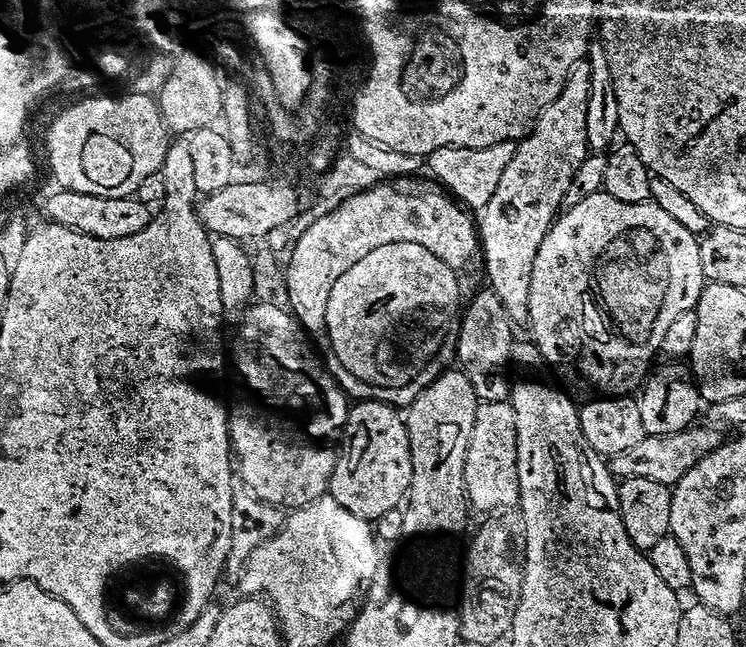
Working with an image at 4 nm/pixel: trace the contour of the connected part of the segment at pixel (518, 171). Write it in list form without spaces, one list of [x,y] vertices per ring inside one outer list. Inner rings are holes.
[[[587,58],[574,62],[562,86],[562,94],[554,98],[537,114],[536,123],[532,125],[527,136],[517,143],[514,158],[510,158],[506,170],[502,170],[502,178],[498,178],[498,186],[491,196],[490,202],[478,210],[478,248],[484,252],[484,272],[488,275],[490,291],[498,294],[498,302],[502,302],[502,310],[506,310],[508,319],[513,325],[528,324],[528,295],[530,294],[530,274],[534,270],[534,258],[538,254],[538,246],[542,246],[542,238],[546,238],[548,228],[558,215],[558,206],[564,204],[564,195],[574,178],[574,170],[578,170],[582,159],[582,116],[588,105],[590,94],[590,62]]]

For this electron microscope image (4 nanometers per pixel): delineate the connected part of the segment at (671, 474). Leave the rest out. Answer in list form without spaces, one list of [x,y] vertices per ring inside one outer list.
[[[693,423],[680,432],[654,434],[653,436],[646,434],[634,446],[612,454],[610,467],[613,476],[617,478],[651,478],[654,482],[662,482],[669,486],[676,484],[678,478],[682,478],[682,474],[686,474],[686,470],[690,470],[690,466],[694,466],[694,462],[706,458],[706,454],[710,454],[726,439],[725,433],[720,433],[721,429],[715,423],[712,423],[713,425],[700,423]]]

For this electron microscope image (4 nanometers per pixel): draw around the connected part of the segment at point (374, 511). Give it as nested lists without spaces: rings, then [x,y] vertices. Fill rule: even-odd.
[[[361,400],[348,410],[348,423],[343,435],[352,436],[348,449],[336,457],[336,465],[328,483],[328,492],[350,514],[375,522],[388,510],[405,503],[408,487],[412,481],[410,438],[405,417],[395,407],[380,400]]]

